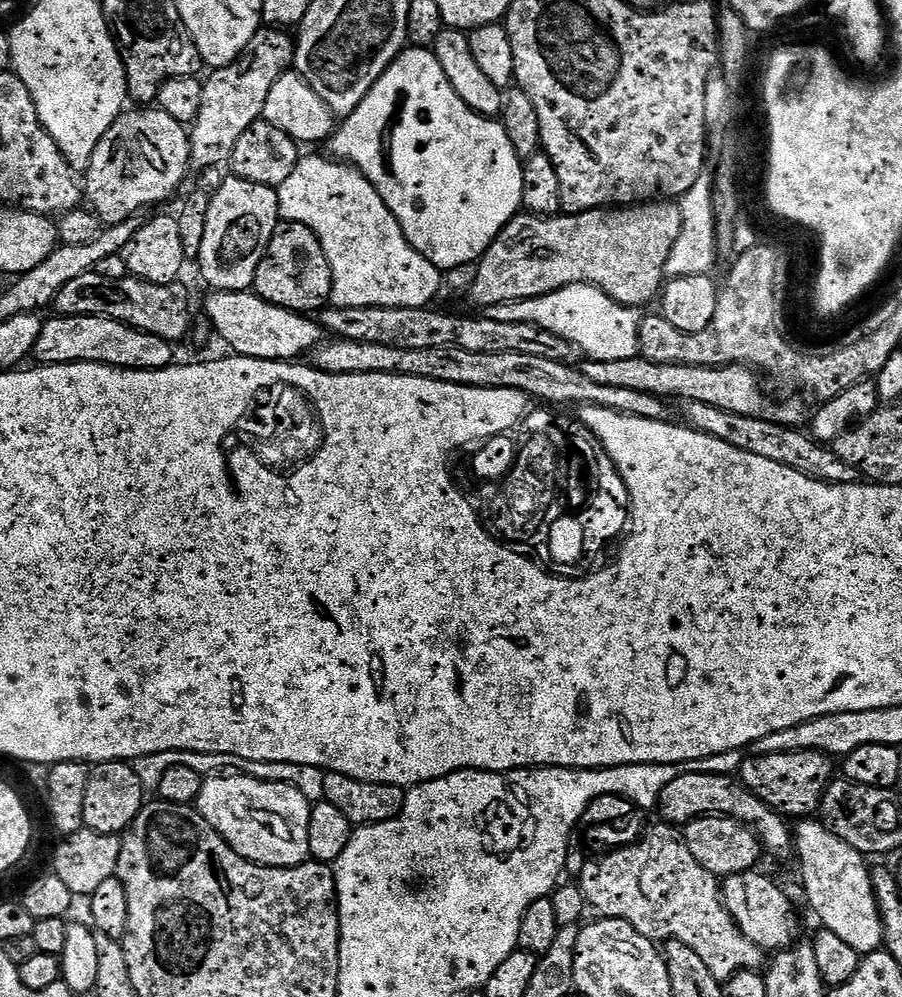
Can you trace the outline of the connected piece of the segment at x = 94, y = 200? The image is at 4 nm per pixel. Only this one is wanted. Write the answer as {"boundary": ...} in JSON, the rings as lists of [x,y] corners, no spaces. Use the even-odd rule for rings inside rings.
{"boundary":[[[140,106],[137,112],[125,110],[102,134],[90,158],[82,188],[88,191],[91,211],[105,225],[120,224],[143,208],[168,200],[190,172],[192,142],[185,125],[174,122],[159,106]]]}

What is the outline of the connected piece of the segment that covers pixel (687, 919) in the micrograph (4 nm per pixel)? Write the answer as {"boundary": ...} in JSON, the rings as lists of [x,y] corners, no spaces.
{"boundary":[[[656,822],[656,825],[645,834],[641,835],[635,842],[625,843],[623,848],[617,848],[615,850],[605,851],[603,854],[597,855],[596,860],[592,860],[584,869],[580,872],[578,877],[578,883],[581,890],[584,892],[584,899],[587,907],[592,908],[601,917],[610,920],[625,920],[630,926],[634,926],[634,930],[638,930],[638,934],[642,934],[650,941],[653,942],[667,942],[670,940],[677,940],[682,942],[686,946],[690,946],[690,950],[694,950],[694,954],[698,954],[698,958],[702,958],[702,963],[710,970],[710,974],[714,974],[714,978],[718,981],[726,981],[734,975],[736,972],[747,972],[749,970],[763,969],[764,959],[766,959],[766,953],[763,948],[754,946],[754,942],[750,942],[750,938],[746,938],[746,934],[742,934],[742,930],[734,922],[734,918],[726,910],[724,905],[724,898],[722,895],[722,884],[717,877],[710,874],[710,870],[706,870],[702,866],[698,866],[698,862],[694,858],[694,854],[690,854],[690,850],[684,844],[684,837],[679,827],[671,824],[665,824],[663,822]]]}

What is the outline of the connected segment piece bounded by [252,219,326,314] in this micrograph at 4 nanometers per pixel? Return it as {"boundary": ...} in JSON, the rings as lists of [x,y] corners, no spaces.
{"boundary":[[[281,219],[270,238],[262,262],[258,262],[252,288],[266,302],[288,308],[292,312],[316,314],[320,307],[325,307],[326,301],[320,280],[312,280],[312,276],[304,272],[304,264],[300,264],[300,248],[308,248],[308,240],[304,240],[304,236],[308,236],[308,228],[302,226],[302,222]]]}

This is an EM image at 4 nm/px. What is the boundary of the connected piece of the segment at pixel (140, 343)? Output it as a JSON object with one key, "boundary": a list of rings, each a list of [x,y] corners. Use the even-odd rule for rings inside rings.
{"boundary":[[[53,315],[53,320],[48,320],[44,325],[39,325],[32,341],[31,359],[37,365],[46,364],[108,364],[112,368],[137,368],[143,372],[167,368],[173,363],[173,345],[167,340],[158,338],[158,334],[143,332],[132,328],[129,324],[118,322],[114,318],[105,316],[62,316]]]}

